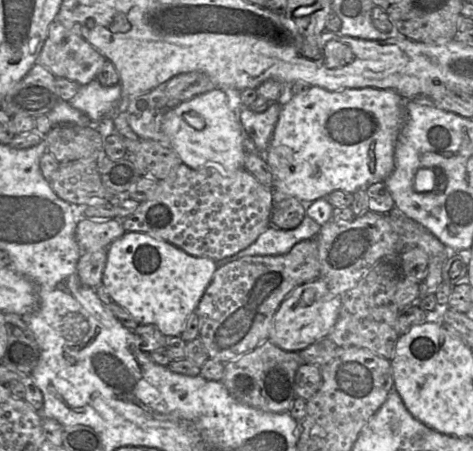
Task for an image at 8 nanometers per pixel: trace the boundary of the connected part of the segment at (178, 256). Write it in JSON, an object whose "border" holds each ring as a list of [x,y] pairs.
{"border":[[[126,232],[107,248],[102,285],[138,324],[153,325],[166,337],[180,337],[217,268],[210,258],[191,256],[146,233]]]}

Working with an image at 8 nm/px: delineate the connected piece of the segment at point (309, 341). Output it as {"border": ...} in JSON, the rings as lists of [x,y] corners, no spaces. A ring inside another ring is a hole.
{"border":[[[317,278],[296,287],[274,314],[268,340],[285,351],[300,352],[322,338],[328,337],[341,310],[341,296],[332,293],[326,282]]]}

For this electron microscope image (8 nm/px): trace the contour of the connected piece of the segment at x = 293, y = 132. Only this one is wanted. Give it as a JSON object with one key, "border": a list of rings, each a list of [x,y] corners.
{"border":[[[309,86],[304,92],[288,96],[281,103],[279,118],[264,158],[273,174],[273,204],[285,198],[296,198],[308,208],[311,202],[334,191],[354,194],[369,185],[384,182],[395,167],[395,145],[406,119],[408,99],[389,89],[373,87],[329,91]]]}

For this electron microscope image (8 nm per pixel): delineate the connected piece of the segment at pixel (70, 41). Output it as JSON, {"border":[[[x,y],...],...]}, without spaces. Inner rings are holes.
{"border":[[[58,21],[50,24],[47,38],[37,58],[37,63],[45,67],[55,78],[65,78],[80,86],[95,79],[105,61],[105,57],[80,35],[67,29]]]}

